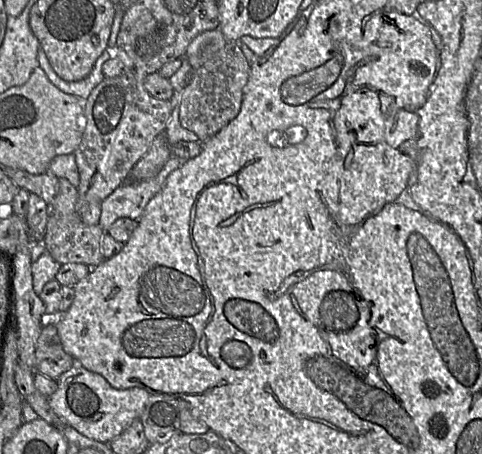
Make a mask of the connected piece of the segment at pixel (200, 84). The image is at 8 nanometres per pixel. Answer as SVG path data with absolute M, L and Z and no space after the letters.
M234 41L214 53L203 63L183 88L179 101L179 121L183 128L194 132L199 140L206 141L216 135L240 112L243 89L251 72L251 64L240 46Z

